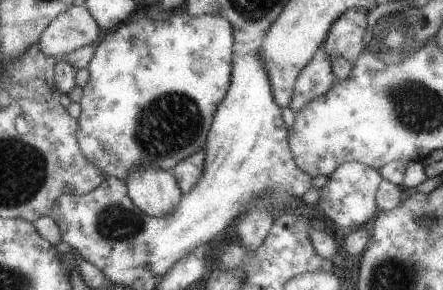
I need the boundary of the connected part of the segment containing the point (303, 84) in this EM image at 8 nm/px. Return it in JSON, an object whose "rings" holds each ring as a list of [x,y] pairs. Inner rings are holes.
{"rings":[[[312,59],[297,76],[295,86],[293,86],[293,100],[289,104],[289,108],[293,112],[299,111],[303,106],[307,106],[309,102],[321,98],[323,94],[327,94],[336,84],[333,78],[331,61]]]}

